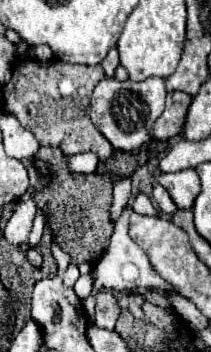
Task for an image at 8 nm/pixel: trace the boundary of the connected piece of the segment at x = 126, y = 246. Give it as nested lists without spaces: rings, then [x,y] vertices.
[[[126,206],[122,216],[116,220],[116,226],[114,226],[114,234],[110,238],[110,246],[108,250],[102,254],[102,258],[94,264],[94,270],[96,270],[96,280],[94,280],[94,290],[92,294],[82,301],[82,307],[84,314],[89,317],[89,322],[94,322],[95,316],[95,304],[96,304],[96,292],[106,288],[106,290],[114,290],[114,292],[122,292],[122,290],[130,290],[130,288],[156,288],[160,290],[162,294],[170,292],[170,294],[178,294],[174,290],[172,284],[168,284],[150,264],[150,258],[148,254],[128,236],[128,216],[130,216],[132,208]]]

